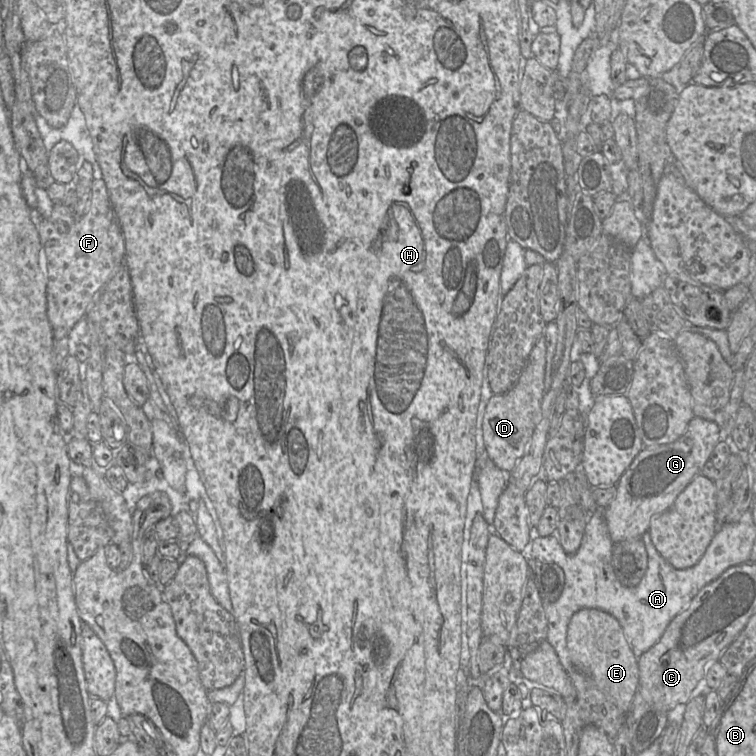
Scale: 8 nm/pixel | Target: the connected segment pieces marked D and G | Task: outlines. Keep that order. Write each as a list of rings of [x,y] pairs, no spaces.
[[[542,335],[532,348],[517,383],[504,394],[493,394],[486,404],[481,424],[486,456],[506,472],[511,472],[524,455],[541,418],[541,403],[545,394],[545,365],[546,341]]]
[[[693,416],[684,434],[675,442],[643,448],[616,484],[615,498],[603,510],[613,543],[641,538],[649,531],[652,519],[666,511],[691,480],[701,474],[720,440],[720,428],[714,421]]]

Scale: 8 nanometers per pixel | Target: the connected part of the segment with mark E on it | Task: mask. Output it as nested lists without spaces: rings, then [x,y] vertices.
[[[596,608],[579,610],[572,616],[568,625],[567,649],[574,667],[606,694],[621,712],[628,713],[635,693],[639,688],[638,657],[634,655],[617,619],[611,614]]]

